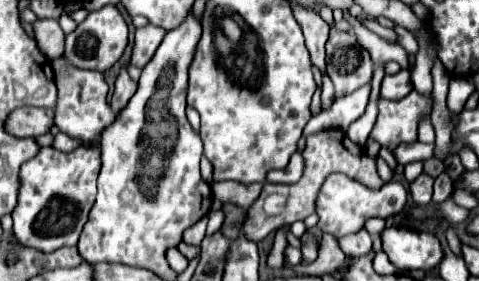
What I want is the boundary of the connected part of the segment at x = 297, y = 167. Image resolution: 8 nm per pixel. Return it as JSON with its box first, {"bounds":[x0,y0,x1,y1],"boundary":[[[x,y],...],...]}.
{"bounds":[266,152,304,184],"boundary":[[[296,152],[288,166],[284,170],[270,170],[268,176],[266,176],[266,182],[276,182],[276,184],[294,184],[300,180],[304,172],[304,160],[302,160],[302,154]]]}

